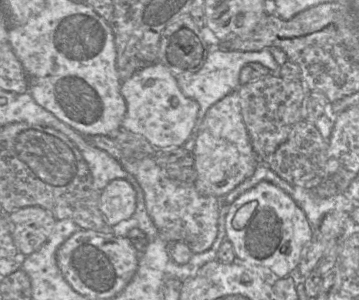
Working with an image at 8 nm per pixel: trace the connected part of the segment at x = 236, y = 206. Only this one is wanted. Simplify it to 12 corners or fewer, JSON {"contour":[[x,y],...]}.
{"contour":[[259,182],[230,204],[238,261],[280,278],[315,236],[285,191]]}

